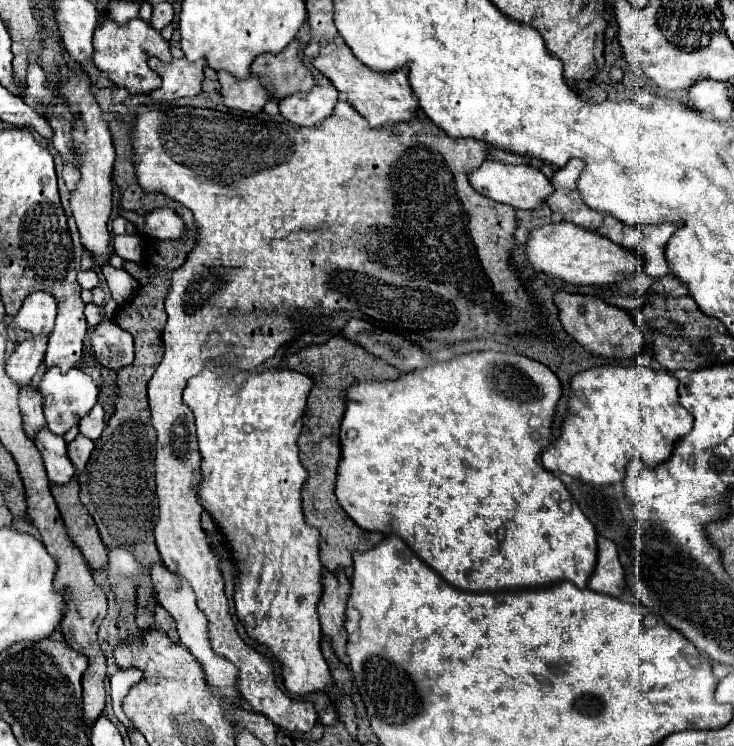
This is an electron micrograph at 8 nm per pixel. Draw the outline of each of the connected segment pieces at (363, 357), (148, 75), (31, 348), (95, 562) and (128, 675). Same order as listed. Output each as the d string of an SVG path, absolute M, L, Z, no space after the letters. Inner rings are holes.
M333 336L325 344L311 344L291 356L285 356L279 368L291 368L295 372L303 372L313 378L313 388L307 398L307 408L303 414L303 428L297 440L299 444L299 458L303 468L307 470L307 480L301 490L303 498L303 516L305 522L319 530L321 534L321 564L335 572L337 568L351 568L353 566L353 552L363 552L373 548L379 542L375 532L367 532L359 528L347 512L337 504L335 498L335 476L337 464L341 458L339 448L339 424L345 412L345 392L351 384L361 380L391 380L399 376L399 370L391 368L381 358L375 358L359 344L343 338Z
M133 18L123 26L111 20L105 22L101 28L95 30L93 48L95 48L95 54L93 54L95 66L101 72L107 72L113 84L117 84L119 88L127 88L131 94L149 94L151 90L157 90L161 86L159 74L155 74L149 68L147 58L157 56L163 62L171 62L169 44L161 38L161 34L155 28L151 28L141 18Z
M33 336L17 346L17 350L7 358L7 376L15 380L19 386L27 386L35 376L43 356L47 350L45 336Z
M73 478L69 484L63 486L51 486L51 492L75 546L87 558L91 570L103 570L107 564L107 548L99 538L93 518L79 502L77 478Z
M119 670L117 674L111 676L111 698L113 698L113 710L115 716L121 720L121 724L127 730L135 730L133 722L127 720L127 716L121 710L121 700L125 698L125 694L129 692L131 686L137 684L137 680L141 680L141 672L139 670Z

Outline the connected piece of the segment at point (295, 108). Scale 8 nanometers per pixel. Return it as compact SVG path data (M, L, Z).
M315 84L309 94L289 96L279 102L281 116L297 126L319 126L323 124L335 108L337 90L333 86Z

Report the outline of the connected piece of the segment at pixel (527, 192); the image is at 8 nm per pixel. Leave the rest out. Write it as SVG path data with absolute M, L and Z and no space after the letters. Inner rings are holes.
M487 160L487 162L483 162L481 168L477 168L469 174L469 182L481 196L487 196L495 202L509 204L509 206L519 208L519 210L537 210L547 200L547 196L553 194L553 186L545 178L545 174L539 168L527 166L527 164L513 166L513 164Z

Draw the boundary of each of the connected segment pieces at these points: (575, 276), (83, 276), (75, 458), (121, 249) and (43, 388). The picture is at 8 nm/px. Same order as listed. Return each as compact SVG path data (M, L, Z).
M571 222L547 224L533 230L525 254L537 272L563 278L571 284L613 284L643 270L643 258L635 250L613 244L609 238L583 230Z
M87 270L87 272L79 272L79 284L81 284L81 288L95 288L97 284L99 284L99 276L97 276L97 272L95 270Z
M79 434L73 442L67 444L69 460L73 462L73 466L77 468L77 472L81 472L85 468L87 460L91 456L91 450L93 450L93 442L87 436L83 436L83 434Z
M133 234L133 236L115 236L115 254L119 254L123 260L131 262L141 262L145 256L145 244L143 238Z
M49 368L45 372L45 376L39 382L39 394L43 398L43 412L49 424L49 430L57 436L63 436L69 428L77 426L79 420L89 414L89 410L95 406L97 402L97 386L93 384L91 376L87 376L83 370L73 368L67 374L61 374L59 368Z

